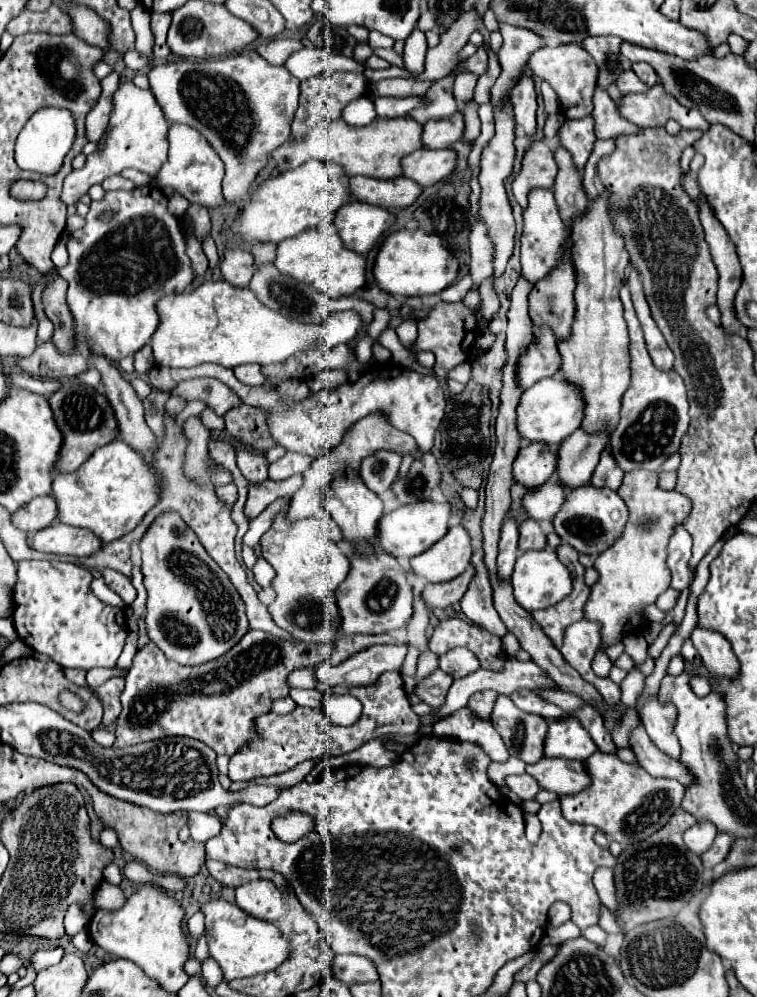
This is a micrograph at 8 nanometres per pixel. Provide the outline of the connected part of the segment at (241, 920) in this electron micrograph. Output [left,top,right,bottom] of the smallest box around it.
[202,899,290,981]

